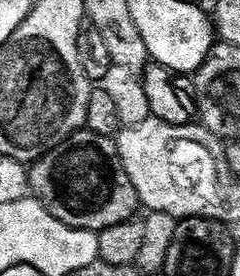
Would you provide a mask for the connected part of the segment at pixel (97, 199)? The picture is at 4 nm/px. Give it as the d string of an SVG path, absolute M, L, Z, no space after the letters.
M88 130L76 132L28 169L28 191L59 222L100 234L138 215L139 201L127 170L123 170L116 139Z

